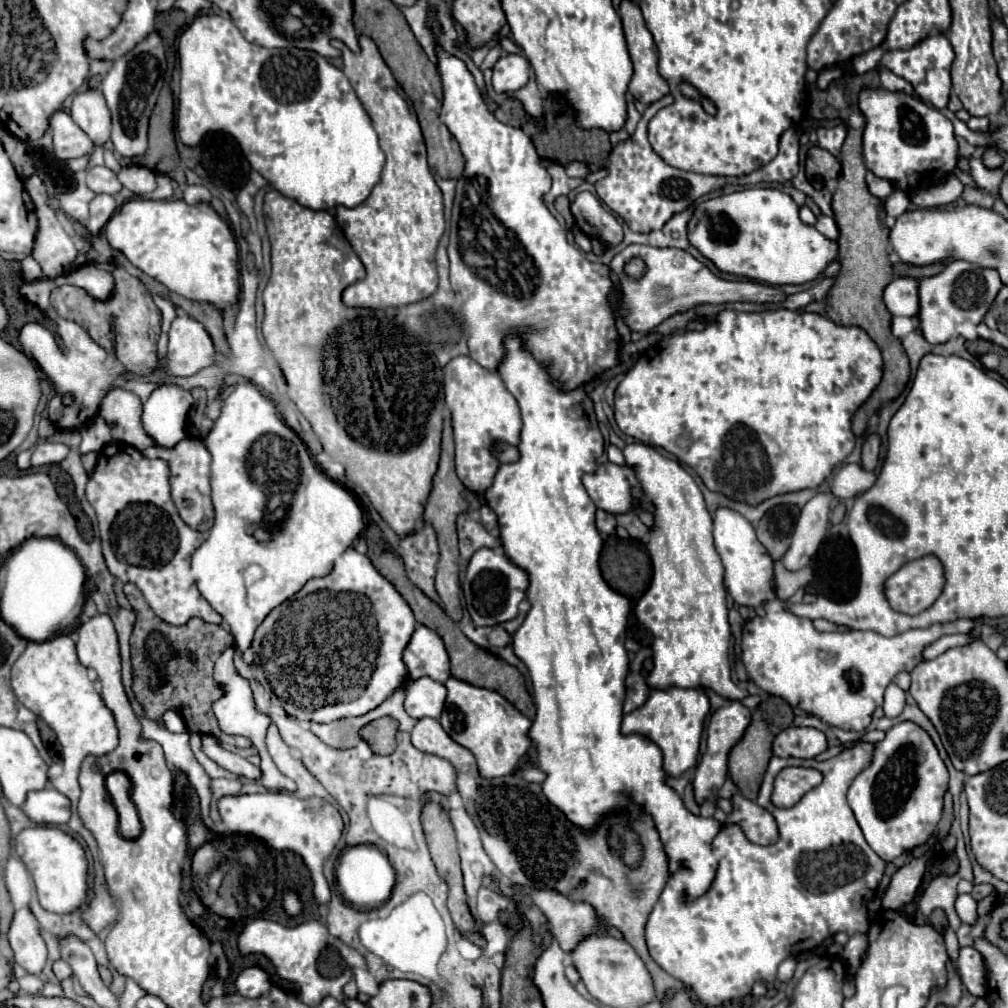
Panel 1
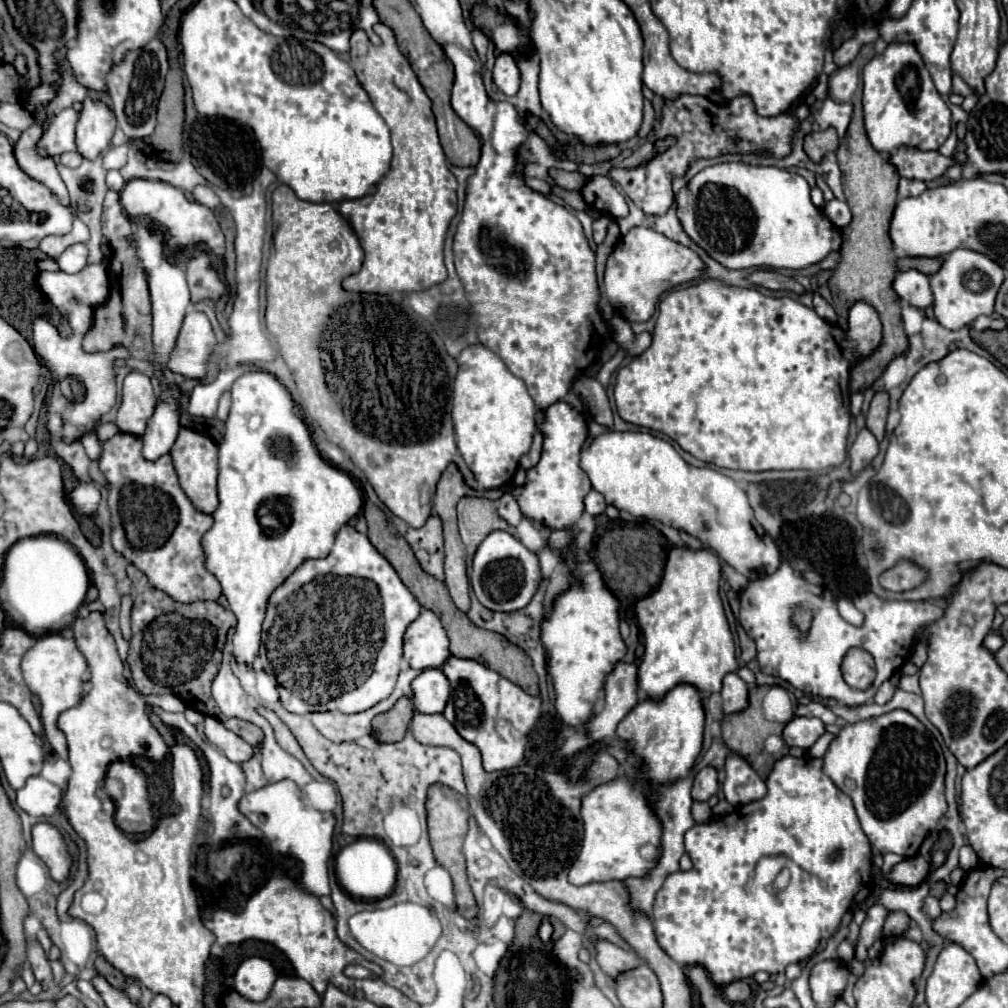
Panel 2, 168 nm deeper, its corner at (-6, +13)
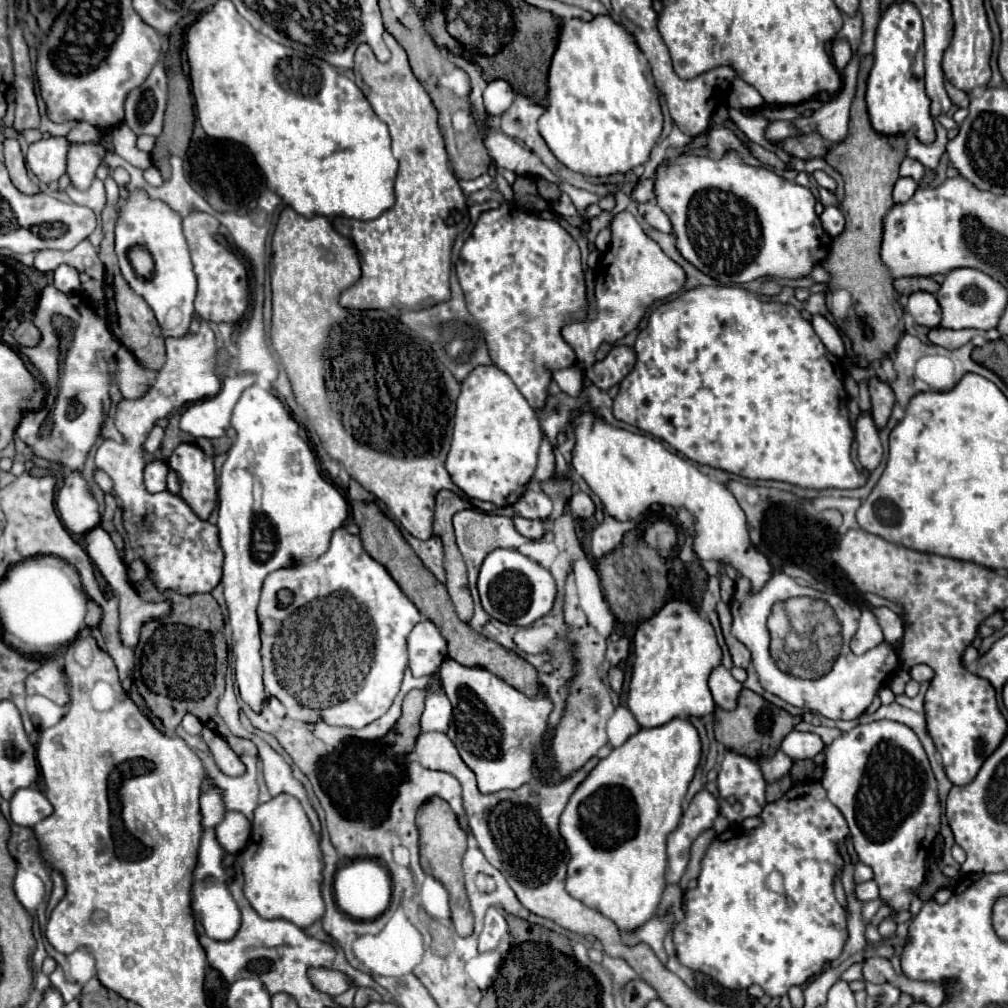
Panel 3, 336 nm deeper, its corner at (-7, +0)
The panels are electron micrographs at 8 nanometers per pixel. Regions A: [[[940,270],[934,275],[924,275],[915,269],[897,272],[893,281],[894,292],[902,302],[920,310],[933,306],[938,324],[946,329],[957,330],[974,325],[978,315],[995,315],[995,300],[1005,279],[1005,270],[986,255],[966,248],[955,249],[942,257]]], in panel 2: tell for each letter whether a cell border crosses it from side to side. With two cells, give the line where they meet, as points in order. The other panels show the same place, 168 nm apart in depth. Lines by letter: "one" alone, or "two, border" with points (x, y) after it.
A: two, border (929, 276), (931, 291), (933, 305)

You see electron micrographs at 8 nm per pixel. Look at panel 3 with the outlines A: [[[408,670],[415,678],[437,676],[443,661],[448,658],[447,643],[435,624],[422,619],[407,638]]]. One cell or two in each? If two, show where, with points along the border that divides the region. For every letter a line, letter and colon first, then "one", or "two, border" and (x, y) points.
A: one

